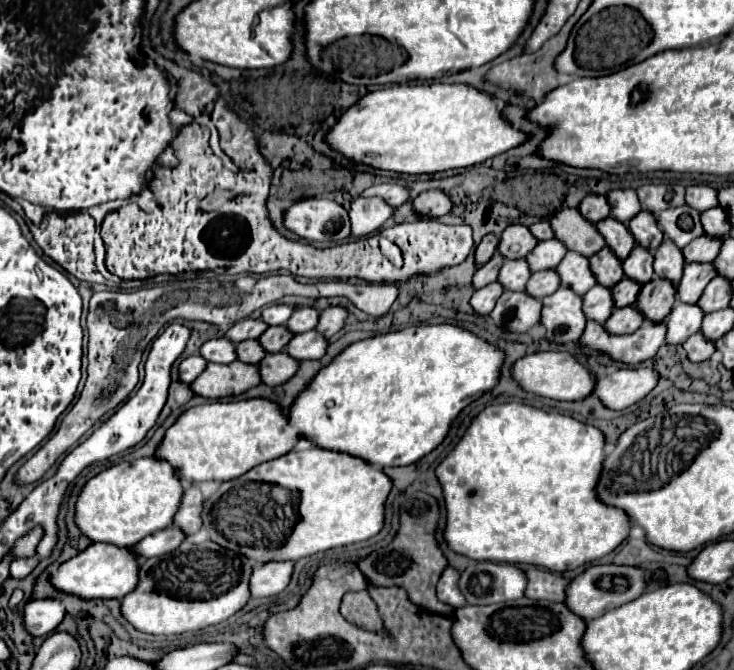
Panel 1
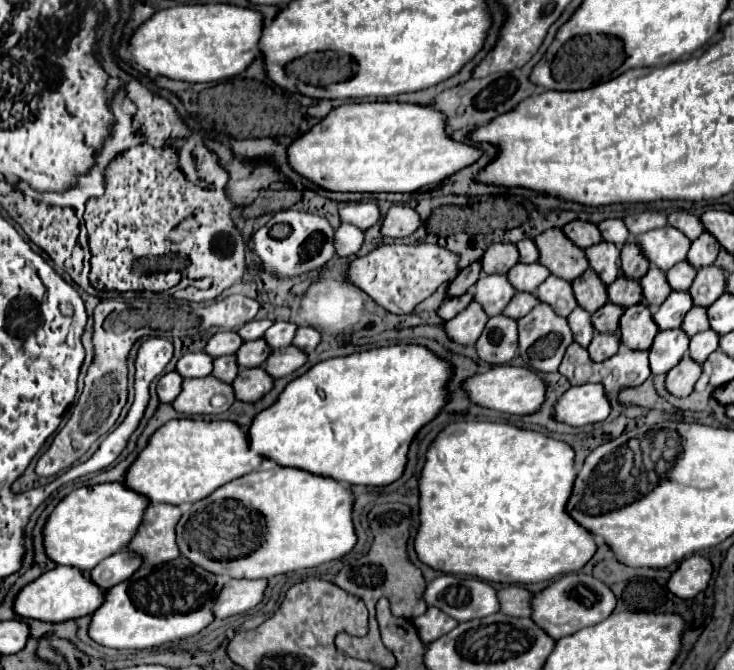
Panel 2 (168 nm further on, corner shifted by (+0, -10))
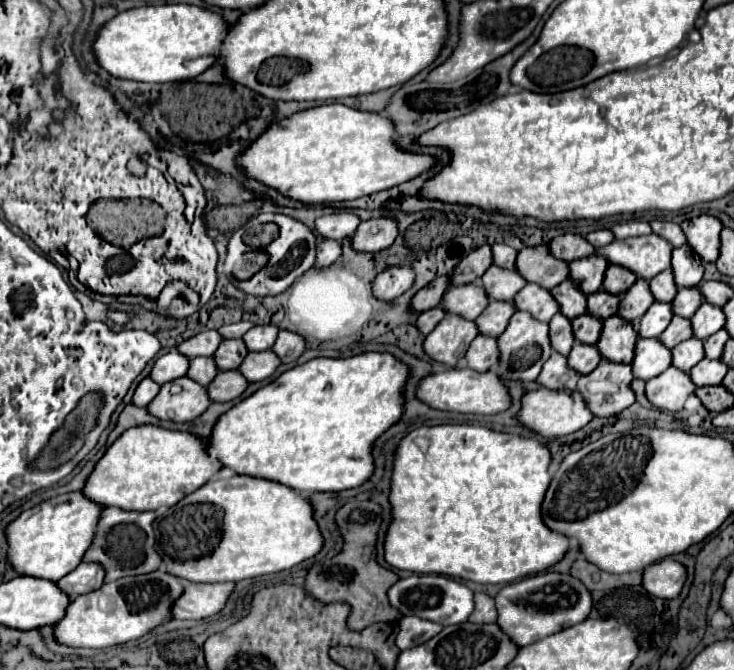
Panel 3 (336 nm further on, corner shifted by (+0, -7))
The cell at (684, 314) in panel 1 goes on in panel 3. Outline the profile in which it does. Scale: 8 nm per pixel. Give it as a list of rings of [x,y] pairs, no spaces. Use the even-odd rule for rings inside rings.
[[[639,339],[635,343],[635,357],[631,369],[635,379],[649,381],[671,365],[671,351],[657,339]]]

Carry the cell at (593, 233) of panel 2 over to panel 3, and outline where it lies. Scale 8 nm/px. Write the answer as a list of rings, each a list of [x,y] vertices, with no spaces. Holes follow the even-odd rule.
[[[559,235],[549,243],[549,253],[561,261],[577,261],[579,257],[589,257],[595,249],[587,245],[581,235]]]

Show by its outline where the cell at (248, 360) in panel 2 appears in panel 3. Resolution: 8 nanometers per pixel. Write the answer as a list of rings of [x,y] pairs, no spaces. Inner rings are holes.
[[[233,339],[233,341],[223,341],[221,347],[213,353],[213,359],[219,371],[227,371],[227,369],[237,369],[245,355],[247,349],[243,347],[241,339]]]

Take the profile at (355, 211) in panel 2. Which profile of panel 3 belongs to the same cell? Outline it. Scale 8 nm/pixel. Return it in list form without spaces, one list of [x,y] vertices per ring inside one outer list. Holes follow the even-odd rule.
[[[337,211],[331,215],[323,215],[319,219],[315,219],[315,231],[323,237],[323,239],[333,239],[333,241],[341,241],[349,235],[353,235],[353,231],[359,225],[359,217],[353,215],[351,211]]]

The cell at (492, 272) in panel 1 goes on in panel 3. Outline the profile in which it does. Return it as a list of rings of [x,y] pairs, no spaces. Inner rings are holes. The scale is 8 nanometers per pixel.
[[[435,307],[435,309],[429,309],[429,311],[423,311],[417,315],[417,321],[415,321],[415,327],[419,329],[419,333],[427,335],[435,329],[435,325],[445,317],[443,309],[441,307]]]

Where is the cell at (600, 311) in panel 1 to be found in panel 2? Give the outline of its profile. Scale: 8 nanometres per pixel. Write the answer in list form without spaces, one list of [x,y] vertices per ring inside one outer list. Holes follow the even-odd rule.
[[[575,308],[575,310],[567,316],[567,320],[569,320],[569,324],[571,324],[575,342],[579,342],[581,346],[587,348],[587,344],[591,342],[593,334],[595,334],[595,328],[591,328],[591,314],[589,314],[589,312],[583,312],[583,308]]]

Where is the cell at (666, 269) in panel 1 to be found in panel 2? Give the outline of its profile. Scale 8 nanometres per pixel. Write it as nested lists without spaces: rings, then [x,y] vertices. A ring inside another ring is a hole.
[[[651,266],[649,272],[641,278],[643,284],[643,300],[645,304],[655,312],[659,308],[659,304],[663,304],[663,300],[667,300],[667,296],[671,294],[671,286],[667,284],[665,272],[661,268]]]

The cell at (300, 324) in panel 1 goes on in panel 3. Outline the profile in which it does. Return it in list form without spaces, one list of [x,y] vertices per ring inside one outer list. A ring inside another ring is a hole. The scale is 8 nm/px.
[[[257,325],[251,327],[241,339],[247,347],[247,351],[265,351],[275,343],[279,329],[275,325]]]

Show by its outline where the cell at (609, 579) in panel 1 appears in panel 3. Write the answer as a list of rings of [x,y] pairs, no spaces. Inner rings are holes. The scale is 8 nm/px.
[[[539,573],[505,585],[495,595],[495,607],[495,623],[503,629],[503,633],[507,633],[507,637],[511,637],[511,641],[515,641],[519,647],[525,647],[547,637],[549,633],[557,633],[559,629],[587,619],[591,611],[591,593],[569,573]]]

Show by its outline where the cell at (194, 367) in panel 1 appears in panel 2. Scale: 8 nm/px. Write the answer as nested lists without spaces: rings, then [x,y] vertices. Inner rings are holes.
[[[169,372],[165,374],[159,384],[157,384],[157,394],[161,402],[173,402],[175,396],[179,396],[181,392],[181,384],[183,384],[183,376],[179,376],[177,372]]]

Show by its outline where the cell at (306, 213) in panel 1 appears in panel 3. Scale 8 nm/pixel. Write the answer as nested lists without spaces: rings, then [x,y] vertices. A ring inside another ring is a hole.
[[[261,213],[261,221],[265,223],[275,223],[279,227],[279,237],[273,239],[267,247],[265,253],[269,255],[269,263],[255,273],[255,277],[235,283],[235,287],[247,295],[257,295],[257,297],[267,297],[267,295],[279,295],[283,293],[297,277],[301,277],[305,271],[309,271],[315,263],[315,245],[317,245],[317,237],[311,229],[307,229],[301,221],[295,221],[291,217],[285,215],[277,215],[277,213]]]

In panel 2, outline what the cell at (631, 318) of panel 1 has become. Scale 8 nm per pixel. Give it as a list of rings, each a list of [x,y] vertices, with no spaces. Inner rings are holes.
[[[595,334],[591,344],[589,344],[589,356],[591,360],[607,360],[609,356],[613,356],[621,346],[621,340],[617,334],[611,334],[611,336],[603,336],[603,334]]]

